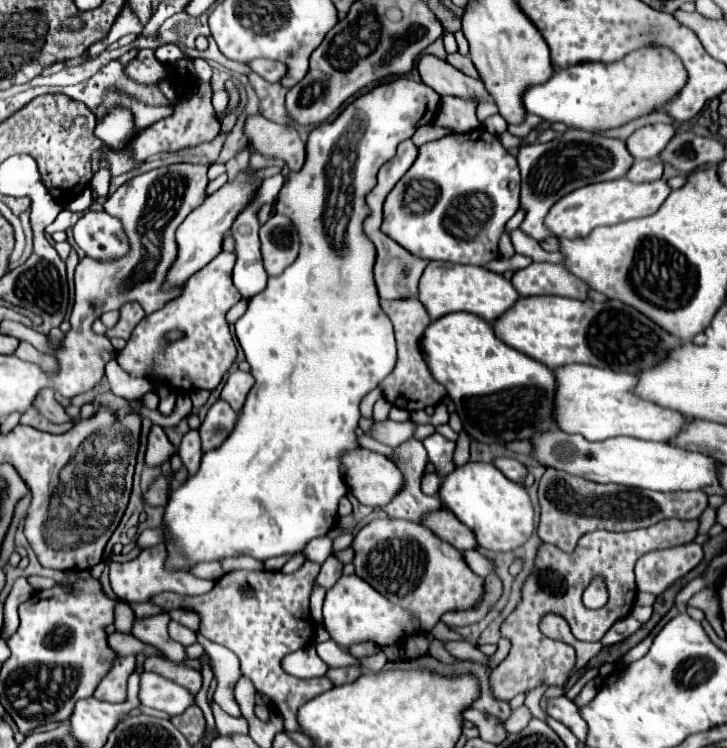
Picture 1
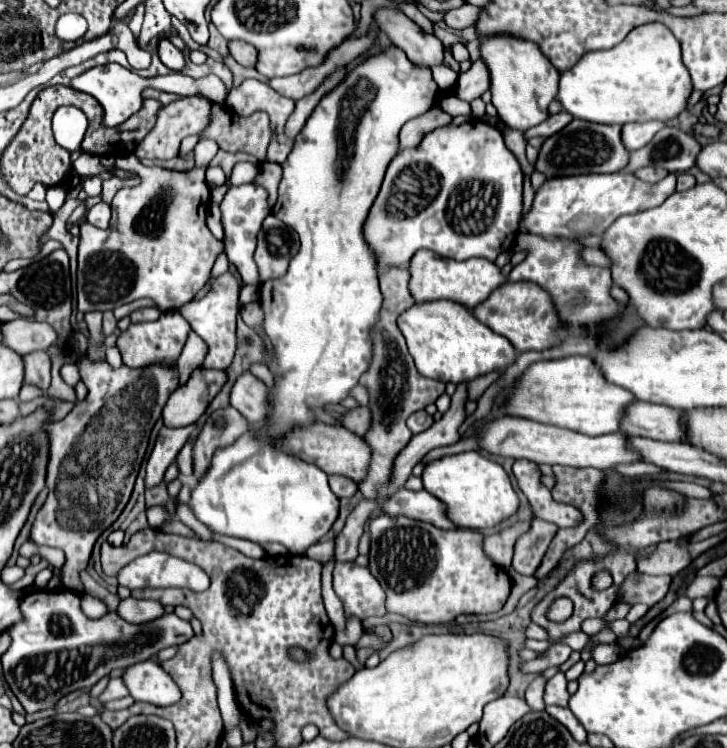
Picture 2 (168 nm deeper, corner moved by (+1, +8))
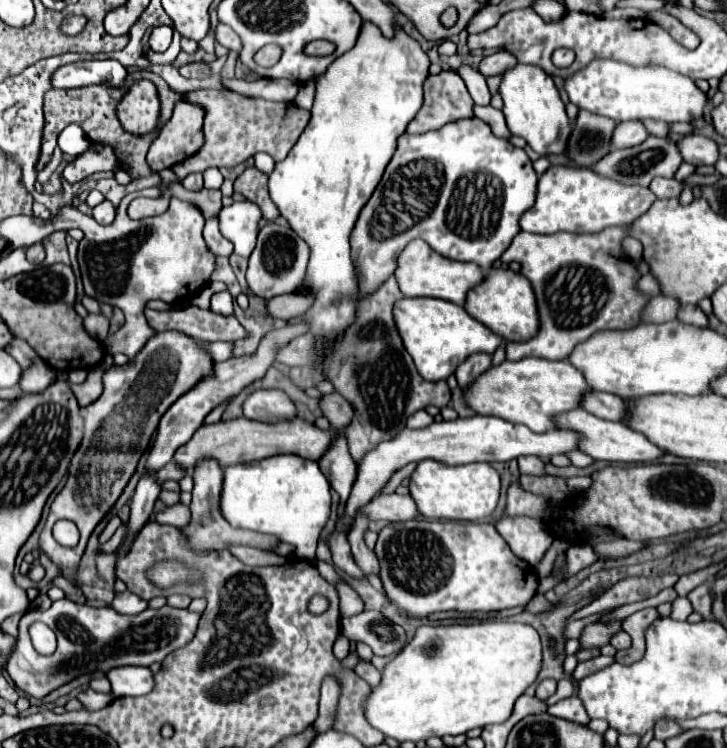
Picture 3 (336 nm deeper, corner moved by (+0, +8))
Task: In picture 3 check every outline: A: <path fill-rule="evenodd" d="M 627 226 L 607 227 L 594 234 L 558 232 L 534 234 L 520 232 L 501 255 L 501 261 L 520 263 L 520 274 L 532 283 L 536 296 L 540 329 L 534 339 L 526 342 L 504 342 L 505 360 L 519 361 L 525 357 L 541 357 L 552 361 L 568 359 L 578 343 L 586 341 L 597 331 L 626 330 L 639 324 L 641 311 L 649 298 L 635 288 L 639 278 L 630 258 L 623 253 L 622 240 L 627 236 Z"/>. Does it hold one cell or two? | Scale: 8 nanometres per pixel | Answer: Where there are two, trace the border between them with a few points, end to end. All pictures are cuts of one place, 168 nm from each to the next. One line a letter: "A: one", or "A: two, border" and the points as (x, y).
A: one

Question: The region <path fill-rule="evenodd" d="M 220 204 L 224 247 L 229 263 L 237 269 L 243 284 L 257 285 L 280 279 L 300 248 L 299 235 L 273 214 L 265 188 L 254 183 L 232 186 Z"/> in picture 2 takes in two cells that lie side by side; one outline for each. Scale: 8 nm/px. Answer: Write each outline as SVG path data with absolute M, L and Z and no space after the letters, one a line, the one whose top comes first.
M254 183L232 186L228 189L225 198L220 204L222 224L224 230L224 247L229 263L237 269L243 284L259 284L257 264L254 262L254 251L259 230L262 223L270 214L268 193L265 188Z
M271 211L259 230L253 255L257 264L259 284L285 276L291 259L299 248L297 232L280 221Z

